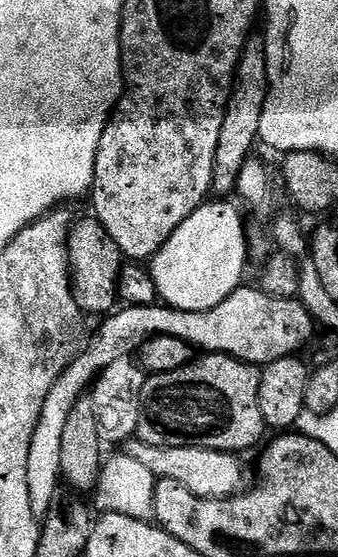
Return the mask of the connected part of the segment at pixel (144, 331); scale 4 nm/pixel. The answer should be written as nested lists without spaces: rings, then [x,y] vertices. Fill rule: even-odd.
[[[243,285],[236,288],[220,305],[216,305],[207,311],[181,311],[175,307],[165,305],[155,305],[152,307],[127,307],[115,310],[113,313],[105,316],[102,323],[94,331],[94,336],[79,350],[60,373],[56,385],[52,385],[48,397],[44,397],[44,409],[40,409],[40,421],[36,421],[36,429],[32,433],[32,445],[28,453],[28,501],[35,505],[45,505],[52,501],[54,492],[59,490],[60,480],[62,479],[62,470],[60,469],[60,444],[64,437],[64,424],[68,421],[68,413],[76,405],[76,401],[82,399],[88,391],[88,388],[98,378],[98,374],[112,361],[129,356],[137,352],[142,346],[142,342],[151,335],[167,335],[168,337],[180,337],[188,346],[197,349],[202,353],[213,353],[215,355],[230,355],[233,359],[239,359],[245,363],[255,365],[265,365],[272,361],[280,361],[289,355],[297,356],[298,350],[313,337],[316,332],[314,319],[307,313],[302,300],[295,297],[285,299],[284,297],[272,297],[264,293],[257,286],[249,287]]]

